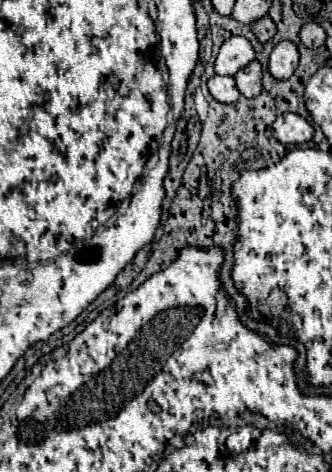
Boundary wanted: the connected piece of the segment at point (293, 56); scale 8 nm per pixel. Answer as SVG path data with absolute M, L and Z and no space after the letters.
M291 40L279 42L269 56L269 72L279 80L291 78L297 64L299 64L299 50Z

